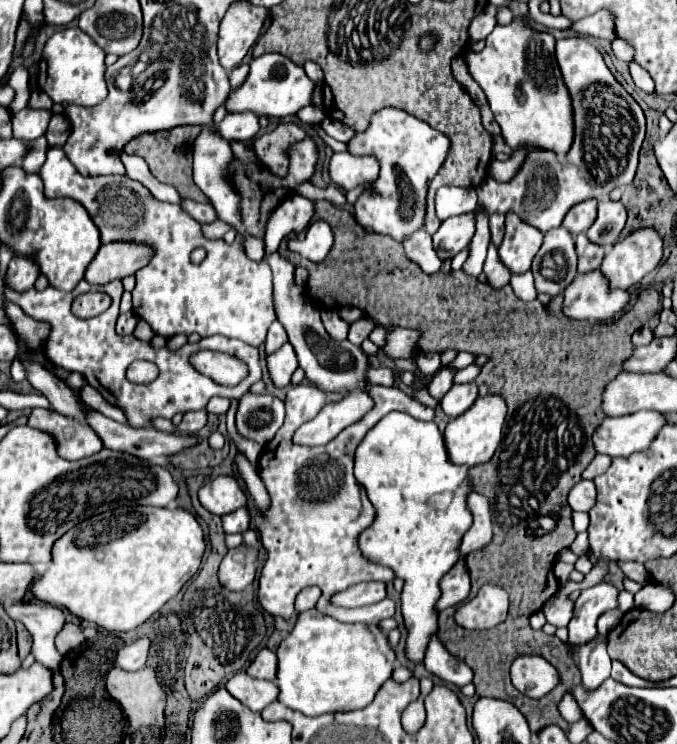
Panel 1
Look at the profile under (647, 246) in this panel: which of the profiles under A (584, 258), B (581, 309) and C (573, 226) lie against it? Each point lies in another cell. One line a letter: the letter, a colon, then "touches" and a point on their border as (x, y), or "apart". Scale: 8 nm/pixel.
A: touches (603, 258)
B: touches (608, 282)
C: apart

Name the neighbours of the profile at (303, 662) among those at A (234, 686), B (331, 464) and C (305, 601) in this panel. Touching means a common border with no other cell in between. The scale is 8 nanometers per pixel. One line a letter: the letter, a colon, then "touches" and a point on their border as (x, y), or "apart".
A: touches (278, 688)
B: touches (343, 621)
C: touches (305, 610)

